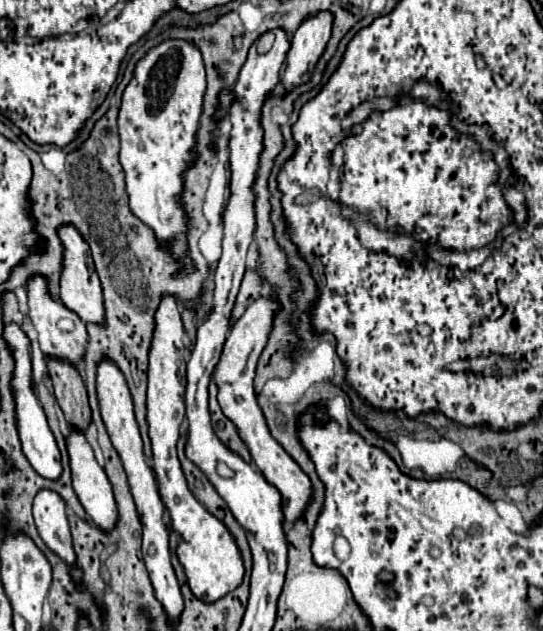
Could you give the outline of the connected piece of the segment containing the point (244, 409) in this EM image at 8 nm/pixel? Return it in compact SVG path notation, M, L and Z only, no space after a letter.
M259 297L247 307L245 315L233 325L233 329L227 335L227 341L221 351L221 359L213 371L213 381L217 383L219 389L217 401L223 415L235 425L257 469L265 475L269 483L275 483L275 487L279 487L283 495L283 513L287 515L287 527L291 527L291 523L295 523L295 519L303 515L303 507L307 507L307 499L311 499L311 481L307 479L307 475L303 475L301 467L283 451L283 447L279 447L279 443L271 439L271 433L267 429L265 417L257 405L257 397L253 391L257 359L263 347L267 345L269 333L273 329L273 317L277 315L277 311L279 311L279 303L271 297Z

